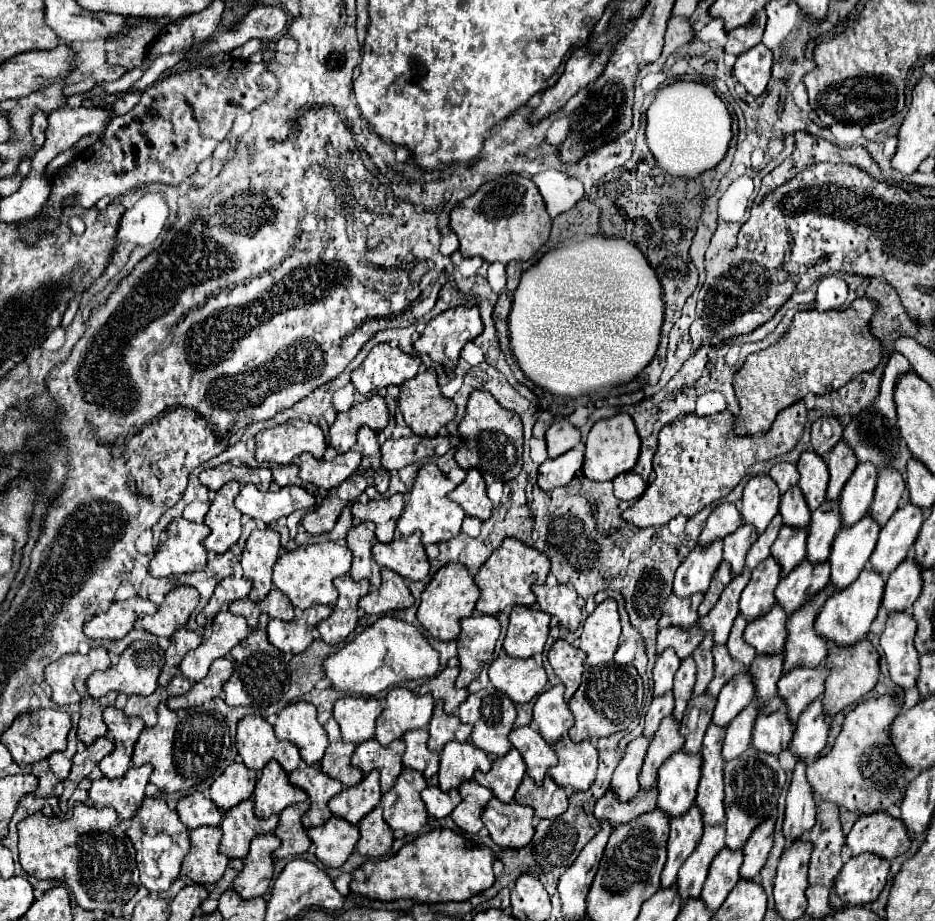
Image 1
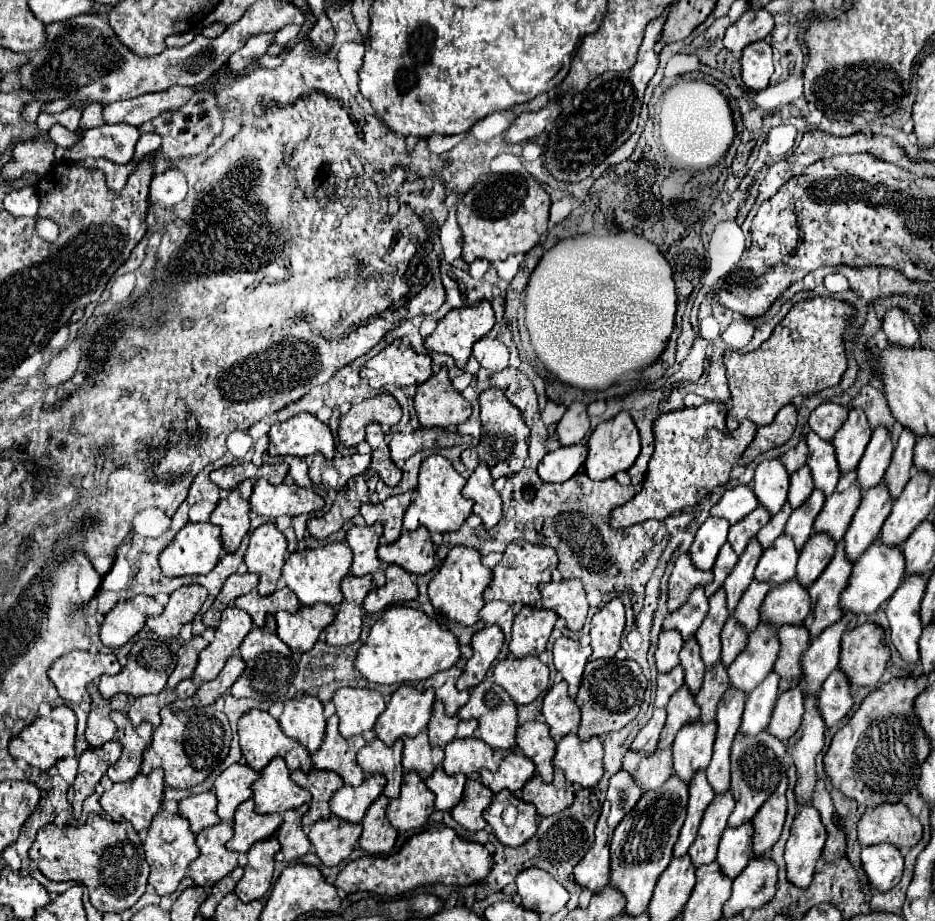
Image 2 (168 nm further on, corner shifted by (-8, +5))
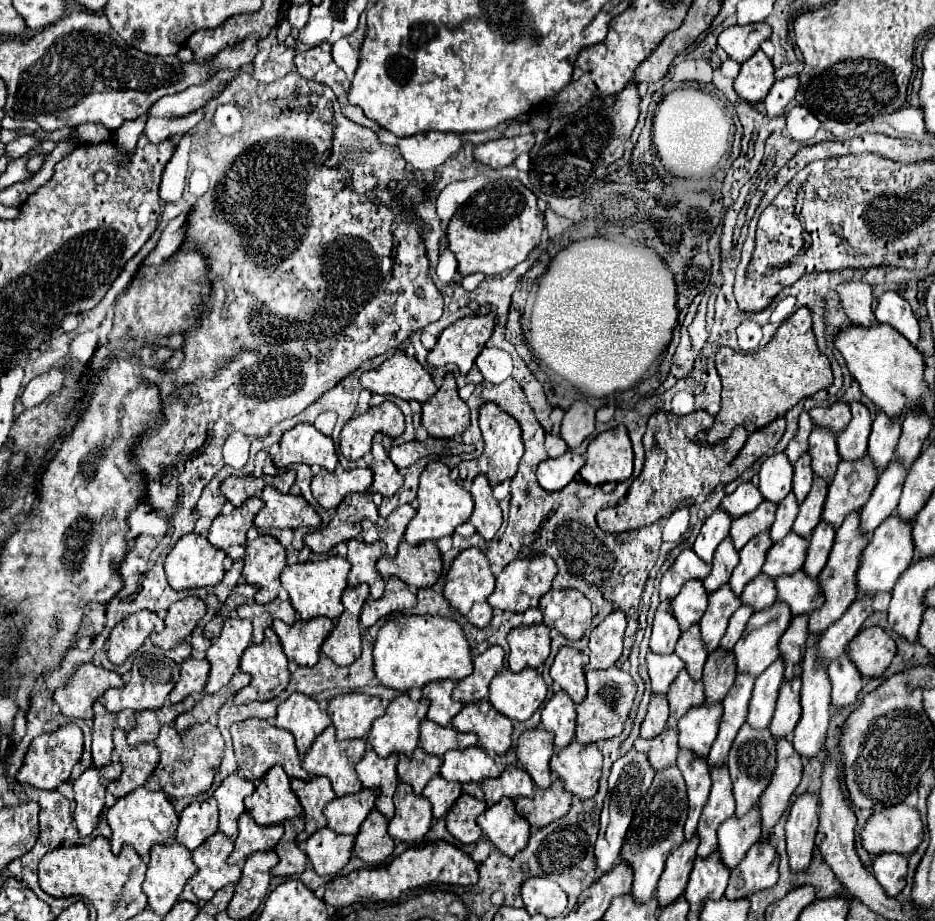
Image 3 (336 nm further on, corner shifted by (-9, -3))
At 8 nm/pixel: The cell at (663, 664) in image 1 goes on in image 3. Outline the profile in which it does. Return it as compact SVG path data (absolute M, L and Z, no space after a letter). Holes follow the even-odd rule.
M662 600L656 608L654 624L652 624L652 638L650 638L652 652L658 652L658 654L674 652L676 640L680 638L682 630L676 624L676 618L670 612L672 612L670 610L670 600Z

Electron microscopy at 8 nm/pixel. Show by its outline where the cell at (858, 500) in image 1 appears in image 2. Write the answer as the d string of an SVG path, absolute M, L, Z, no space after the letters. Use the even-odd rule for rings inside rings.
M877 428L857 466L857 482L863 492L875 488L883 480L885 470L891 462L891 454L893 454L893 442L889 432L885 428Z

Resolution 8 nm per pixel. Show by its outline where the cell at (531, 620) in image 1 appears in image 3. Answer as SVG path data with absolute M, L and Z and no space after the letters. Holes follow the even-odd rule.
M546 624L518 626L508 634L510 656L508 666L512 672L524 668L538 668L550 656L550 628Z

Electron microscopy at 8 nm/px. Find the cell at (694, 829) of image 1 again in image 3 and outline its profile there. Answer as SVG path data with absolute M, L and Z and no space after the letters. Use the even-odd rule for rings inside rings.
M678 752L678 760L676 766L680 768L686 786L688 786L688 802L690 802L690 810L688 810L688 820L684 826L684 836L690 840L696 832L698 826L698 818L702 814L702 808L708 800L710 794L710 774L708 774L708 764L702 756L692 756L692 752Z

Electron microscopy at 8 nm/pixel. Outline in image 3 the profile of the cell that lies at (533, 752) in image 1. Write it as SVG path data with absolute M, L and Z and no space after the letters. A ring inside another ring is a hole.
M532 728L520 734L516 746L518 762L530 774L532 782L538 788L548 788L552 784L550 766L548 766L552 758L552 748L554 748L554 736L544 728Z

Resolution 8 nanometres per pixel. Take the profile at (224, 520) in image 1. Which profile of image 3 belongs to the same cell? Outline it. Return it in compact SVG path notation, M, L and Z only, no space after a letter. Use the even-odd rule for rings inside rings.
M250 498L246 500L240 508L234 508L232 514L228 516L216 516L208 540L216 546L222 548L232 560L244 558L244 544L246 544L246 532L254 524L254 516L260 512L264 502L260 498Z

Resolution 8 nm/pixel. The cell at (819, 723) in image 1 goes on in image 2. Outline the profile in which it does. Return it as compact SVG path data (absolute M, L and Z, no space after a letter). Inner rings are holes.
M833 670L831 676L823 682L817 696L817 710L825 726L831 728L833 724L841 722L845 714L851 710L851 706L853 706L853 694L849 682L839 670Z

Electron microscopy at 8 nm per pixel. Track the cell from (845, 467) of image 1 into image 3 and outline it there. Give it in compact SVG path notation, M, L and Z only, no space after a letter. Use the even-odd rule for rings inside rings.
M852 402L850 410L852 410L852 420L846 426L846 430L838 434L838 452L842 460L858 460L860 456L866 454L868 436L872 428L870 410L864 404Z

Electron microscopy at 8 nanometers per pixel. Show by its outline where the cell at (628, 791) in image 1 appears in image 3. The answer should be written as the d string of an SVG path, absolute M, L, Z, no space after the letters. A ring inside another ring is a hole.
M652 694L646 718L644 718L642 728L640 728L640 736L642 738L658 736L666 728L666 720L668 720L668 698L666 698L666 694Z

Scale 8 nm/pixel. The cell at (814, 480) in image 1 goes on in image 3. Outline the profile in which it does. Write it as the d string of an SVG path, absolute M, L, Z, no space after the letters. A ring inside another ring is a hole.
M818 426L810 434L810 456L812 456L812 470L816 476L824 478L828 484L836 474L836 466L840 462L838 448L836 448L836 434L830 428Z

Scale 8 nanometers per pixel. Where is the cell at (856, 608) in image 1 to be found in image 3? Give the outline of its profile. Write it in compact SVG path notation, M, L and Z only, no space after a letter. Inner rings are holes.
M890 514L872 534L870 544L862 554L862 562L858 568L858 588L864 594L878 594L890 592L898 580L898 576L912 564L914 548L912 548L912 524L902 524L896 520L896 514Z

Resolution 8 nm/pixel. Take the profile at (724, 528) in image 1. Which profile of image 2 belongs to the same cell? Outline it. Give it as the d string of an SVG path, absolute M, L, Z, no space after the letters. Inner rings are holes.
M737 486L721 496L721 500L711 508L711 516L725 518L729 524L735 524L747 514L751 514L751 510L755 510L757 506L759 502L753 490L749 486Z

